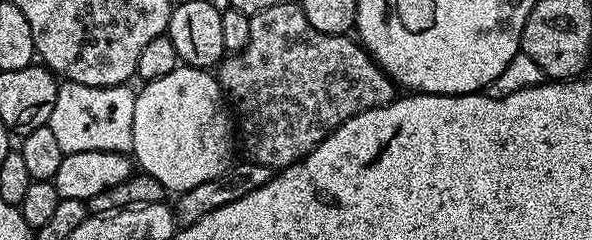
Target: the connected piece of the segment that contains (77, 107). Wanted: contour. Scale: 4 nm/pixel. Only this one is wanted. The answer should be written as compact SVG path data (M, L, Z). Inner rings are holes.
M62 80L57 86L55 108L51 110L51 119L48 123L49 130L55 134L55 139L65 154L79 151L111 151L112 153L132 154L136 98L134 86L129 83L111 87L87 87L83 83Z

